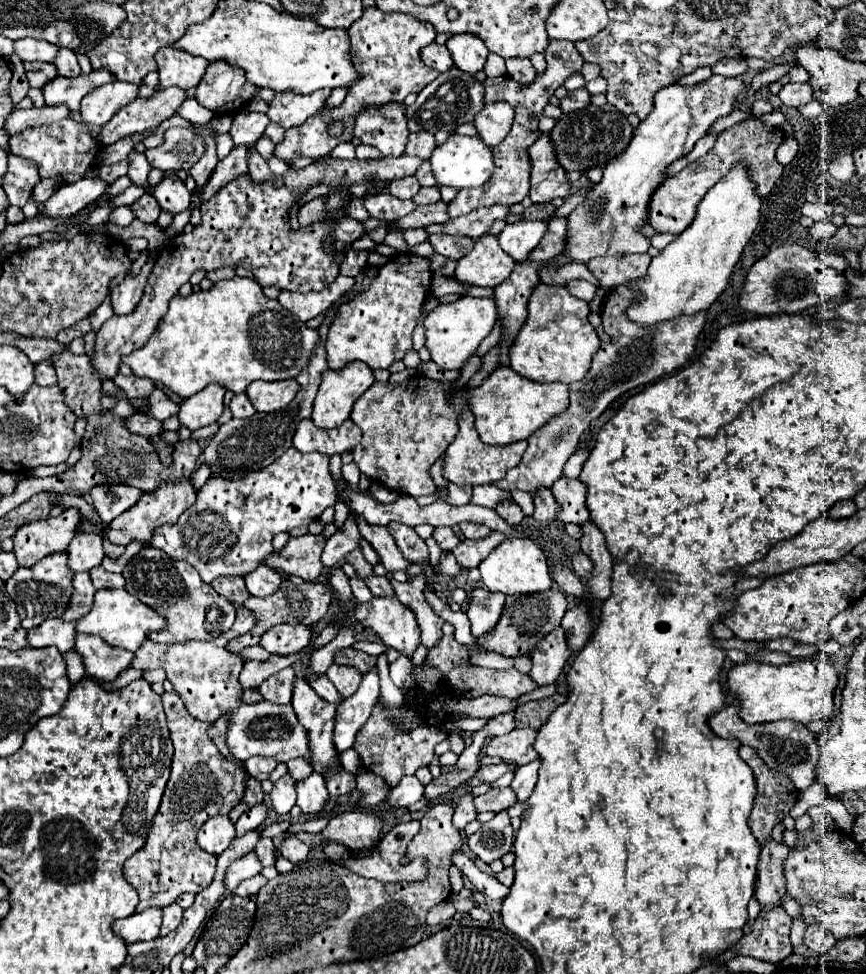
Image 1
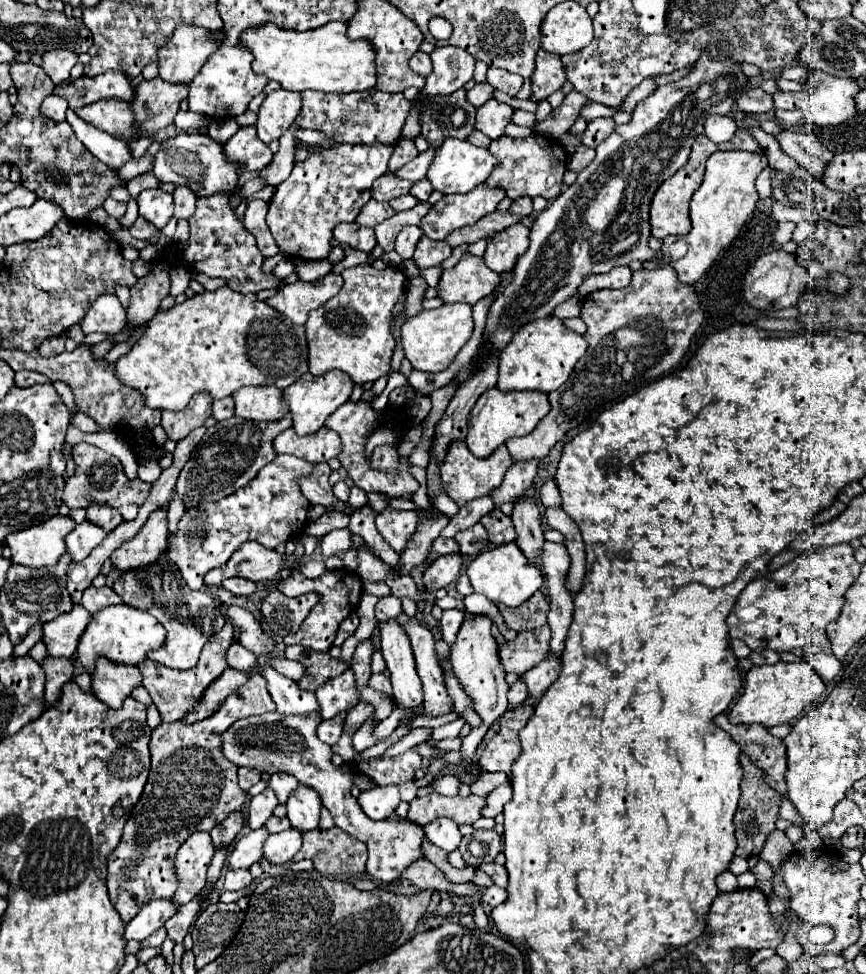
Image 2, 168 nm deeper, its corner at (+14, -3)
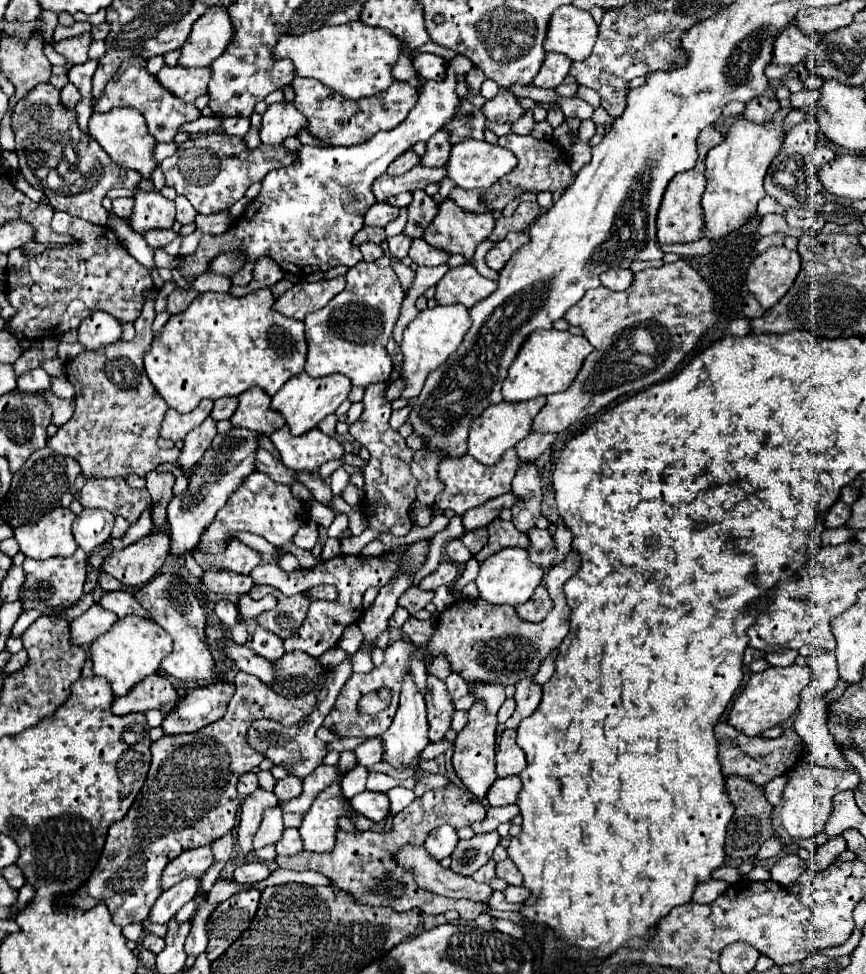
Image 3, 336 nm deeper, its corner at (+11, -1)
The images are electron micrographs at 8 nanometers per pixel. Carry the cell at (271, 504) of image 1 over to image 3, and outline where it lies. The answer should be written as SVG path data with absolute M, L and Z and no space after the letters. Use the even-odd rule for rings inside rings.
M252 472L240 484L240 488L236 488L230 494L224 508L220 508L220 512L216 514L216 520L208 526L208 532L204 532L204 540L200 540L198 548L204 548L204 552L220 552L220 548L224 548L224 540L230 538L232 530L254 532L266 538L272 546L280 548L284 542L292 540L296 530L302 524L306 524L306 520L308 520L308 512L304 502L294 498L288 486L272 482L262 472Z

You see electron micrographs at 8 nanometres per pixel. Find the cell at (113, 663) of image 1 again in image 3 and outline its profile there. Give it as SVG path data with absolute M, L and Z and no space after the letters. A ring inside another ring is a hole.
M148 676L148 680L142 680L132 688L132 692L126 698L116 698L112 712L116 716L126 716L132 712L146 714L148 710L160 710L166 704L174 704L178 700L176 686L164 678L164 676Z

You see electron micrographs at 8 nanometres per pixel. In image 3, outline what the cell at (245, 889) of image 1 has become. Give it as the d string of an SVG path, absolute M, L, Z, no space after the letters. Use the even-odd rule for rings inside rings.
M246 862L234 870L234 880L238 884L254 884L266 880L270 876L270 868L264 862Z

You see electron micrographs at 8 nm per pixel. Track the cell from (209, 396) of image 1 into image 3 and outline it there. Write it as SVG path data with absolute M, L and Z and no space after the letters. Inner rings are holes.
M202 400L200 406L188 414L180 414L170 408L160 424L160 436L172 442L184 440L190 430L200 426L210 416L210 410L212 410L212 400Z

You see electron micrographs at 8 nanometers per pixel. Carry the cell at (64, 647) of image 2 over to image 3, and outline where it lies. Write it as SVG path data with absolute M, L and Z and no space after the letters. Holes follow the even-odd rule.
M94 604L82 616L72 620L72 644L90 646L98 636L106 634L116 622L118 616L114 612L102 608L100 604Z

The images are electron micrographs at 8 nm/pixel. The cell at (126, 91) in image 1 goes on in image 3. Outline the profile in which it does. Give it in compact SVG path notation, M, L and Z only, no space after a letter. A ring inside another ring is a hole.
M114 108L112 112L104 112L104 114L94 112L88 122L88 132L120 168L134 170L142 178L150 178L150 174L158 166L154 160L156 140L152 140L152 134L146 130L146 124L140 112L132 108Z

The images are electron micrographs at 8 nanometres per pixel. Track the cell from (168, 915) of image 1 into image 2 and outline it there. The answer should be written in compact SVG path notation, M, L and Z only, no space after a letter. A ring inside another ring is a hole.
M159 928L159 930L153 932L149 938L145 938L145 940L141 942L141 946L143 946L143 948L147 948L147 946L161 946L165 938L167 938L167 930L165 930L165 928Z

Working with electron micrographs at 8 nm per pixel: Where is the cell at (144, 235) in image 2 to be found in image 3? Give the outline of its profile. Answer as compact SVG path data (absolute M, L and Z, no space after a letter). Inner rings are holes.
M152 230L144 238L152 248L164 248L166 244L170 244L176 238L176 232L174 230Z

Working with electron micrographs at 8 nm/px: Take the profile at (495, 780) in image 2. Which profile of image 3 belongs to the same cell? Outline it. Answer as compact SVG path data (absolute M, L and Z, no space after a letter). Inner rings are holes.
M518 776L498 778L496 784L488 790L488 804L490 806L508 806L518 802L518 792L522 790L522 782Z

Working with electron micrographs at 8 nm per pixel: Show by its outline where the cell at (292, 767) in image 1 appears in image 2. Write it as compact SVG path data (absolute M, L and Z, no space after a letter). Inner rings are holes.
M275 772L275 774L271 774L271 778L269 778L269 786L275 790L275 794L277 794L277 798L279 798L281 804L287 802L289 794L297 788L297 784L299 784L297 778L293 778L293 776L285 774L285 772Z

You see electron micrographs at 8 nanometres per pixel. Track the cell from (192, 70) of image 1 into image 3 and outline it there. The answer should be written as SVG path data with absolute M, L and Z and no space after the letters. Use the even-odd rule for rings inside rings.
M220 6L208 8L200 20L196 20L188 42L182 46L180 64L184 66L210 66L232 42L234 26L228 18L228 10Z

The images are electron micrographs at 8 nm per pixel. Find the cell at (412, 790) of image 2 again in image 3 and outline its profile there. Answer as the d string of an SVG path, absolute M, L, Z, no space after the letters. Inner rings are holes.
M392 788L388 792L388 800L390 800L390 812L388 816L398 814L404 806L408 806L414 800L414 792L408 788Z

